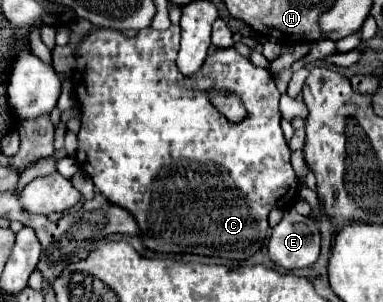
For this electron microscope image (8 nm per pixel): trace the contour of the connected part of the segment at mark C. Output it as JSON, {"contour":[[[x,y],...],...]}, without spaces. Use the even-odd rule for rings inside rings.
{"contour":[[[170,26],[168,30],[160,32],[154,28],[144,28],[138,32],[136,38],[126,38],[122,32],[116,30],[92,30],[90,36],[80,42],[78,50],[76,50],[76,72],[74,72],[74,88],[76,88],[76,98],[80,102],[82,108],[82,128],[78,132],[78,152],[76,152],[76,160],[78,166],[84,174],[88,174],[94,182],[94,186],[116,206],[128,210],[138,228],[140,228],[140,238],[144,242],[144,246],[152,252],[166,252],[166,254],[200,254],[200,256],[218,256],[218,258],[226,258],[226,260],[246,260],[252,254],[256,254],[264,240],[270,236],[270,226],[268,226],[268,214],[272,208],[282,208],[282,204],[286,204],[290,190],[298,186],[296,174],[290,166],[290,148],[288,142],[282,134],[280,128],[280,110],[278,110],[278,100],[280,100],[280,92],[276,88],[274,76],[264,70],[264,68],[256,68],[254,64],[250,64],[238,50],[228,48],[228,50],[218,50],[216,54],[208,56],[204,60],[202,66],[202,86],[200,76],[182,76],[176,68],[176,54],[178,54],[178,42],[180,42],[180,28],[178,26]],[[208,86],[216,86],[218,90],[226,90],[226,92],[236,92],[242,102],[246,104],[248,116],[246,120],[232,124],[228,122],[208,100],[206,88]]]}

